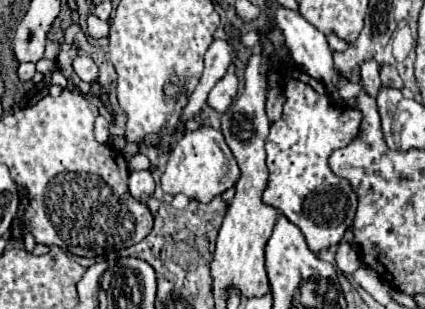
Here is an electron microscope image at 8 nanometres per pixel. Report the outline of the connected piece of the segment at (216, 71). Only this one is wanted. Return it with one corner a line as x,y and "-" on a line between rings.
213,39
205,53
205,71
203,77
195,89
195,93
189,99
189,105
185,107
183,119
199,113
203,105
207,103
207,95
213,89
213,85
227,73
227,67
231,63
231,49
225,39

